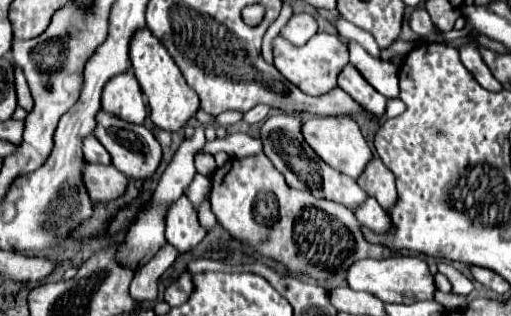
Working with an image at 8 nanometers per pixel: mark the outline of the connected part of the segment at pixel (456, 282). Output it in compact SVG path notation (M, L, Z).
M440 262L440 264L438 264L438 272L442 272L442 274L448 276L450 284L452 284L452 292L466 296L466 294L470 294L470 292L474 290L474 284L472 284L460 270L456 270L456 268L450 266L450 264Z

